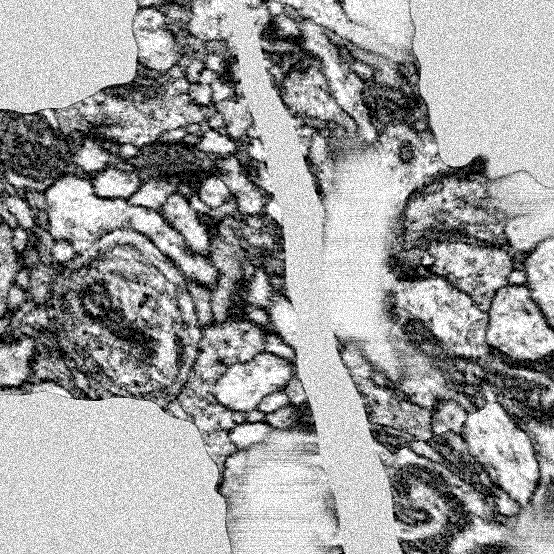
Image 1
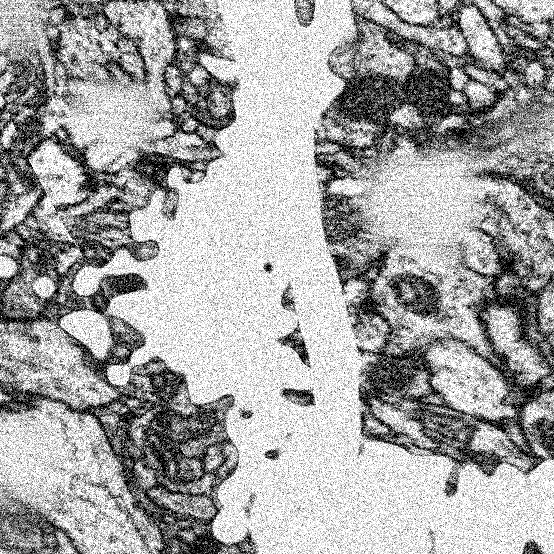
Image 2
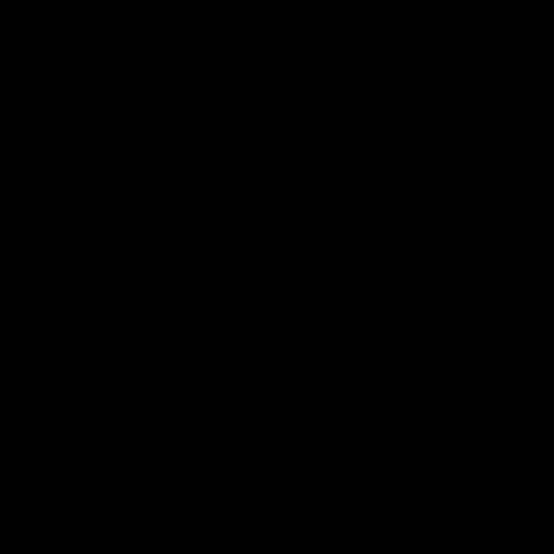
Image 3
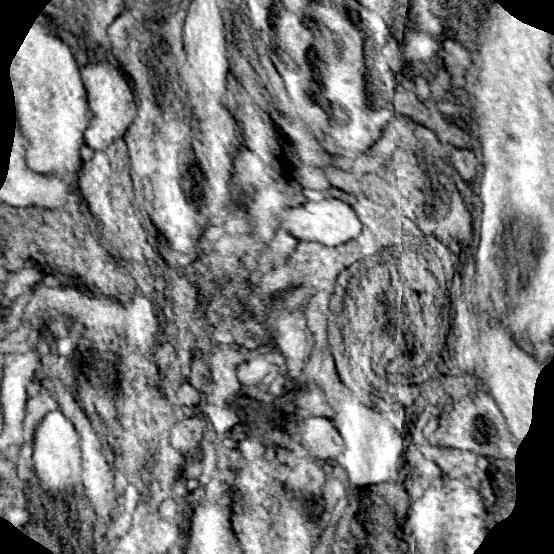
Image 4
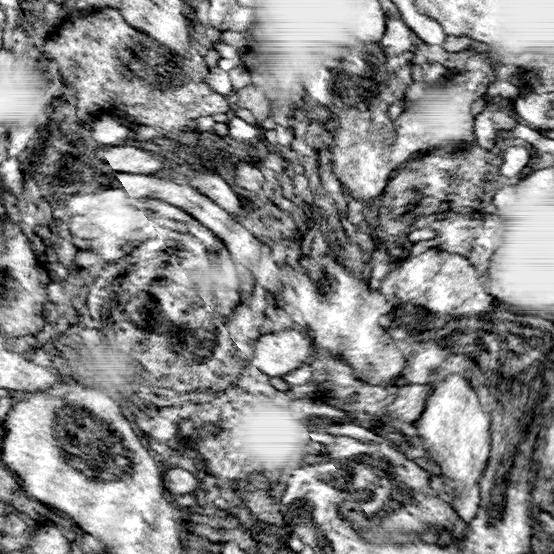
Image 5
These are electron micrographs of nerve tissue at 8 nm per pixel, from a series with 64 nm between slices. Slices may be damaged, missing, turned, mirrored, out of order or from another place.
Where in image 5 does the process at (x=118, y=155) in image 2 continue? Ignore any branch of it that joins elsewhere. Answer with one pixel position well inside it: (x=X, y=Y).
(x=126, y=159)

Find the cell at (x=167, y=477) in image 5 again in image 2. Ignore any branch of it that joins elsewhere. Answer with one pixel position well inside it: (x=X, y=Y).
(x=145, y=477)

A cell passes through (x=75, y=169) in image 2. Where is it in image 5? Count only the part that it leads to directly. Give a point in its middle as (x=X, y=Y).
(x=322, y=298)

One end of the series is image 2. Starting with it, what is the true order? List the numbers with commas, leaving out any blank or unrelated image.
2, 4, 1, 5

